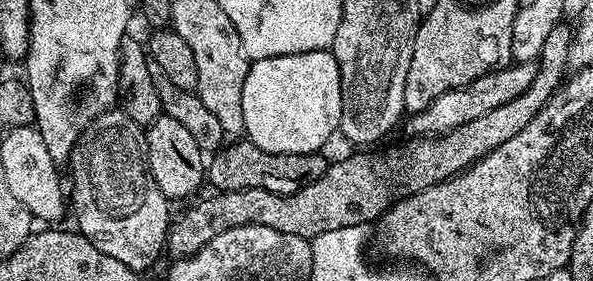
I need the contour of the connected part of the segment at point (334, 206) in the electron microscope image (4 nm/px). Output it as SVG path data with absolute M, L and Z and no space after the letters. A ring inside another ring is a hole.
M563 22L552 26L551 33L548 34L547 41L544 42L542 55L536 61L536 71L528 90L512 100L504 102L504 106L496 106L496 110L488 110L488 114L480 114L480 118L472 118L472 122L464 122L464 126L448 130L443 136L420 136L409 138L403 144L398 144L395 148L390 148L387 152L374 152L378 150L358 150L355 156L346 156L343 160L338 160L329 165L326 173L316 182L304 186L287 196L281 196L268 190L259 188L249 188L248 190L232 190L231 192L214 192L207 200L202 200L194 205L184 216L173 221L172 227L166 237L166 248L171 252L175 261L182 260L187 256L196 254L216 234L224 234L224 230L232 230L236 226L245 224L263 224L272 226L272 230L280 230L284 234L296 234L300 238L311 241L315 236L326 233L327 230L341 230L344 226L360 226L361 224L370 226L375 223L385 212L390 210L390 205L406 196L416 194L420 190L428 190L428 186L436 186L440 182L450 180L458 173L466 171L470 165L480 158L484 158L496 146L504 146L508 138L513 138L540 114L540 110L549 104L554 98L555 92L562 86L567 77L570 63L568 62L568 52L574 41L574 34L569 23Z

